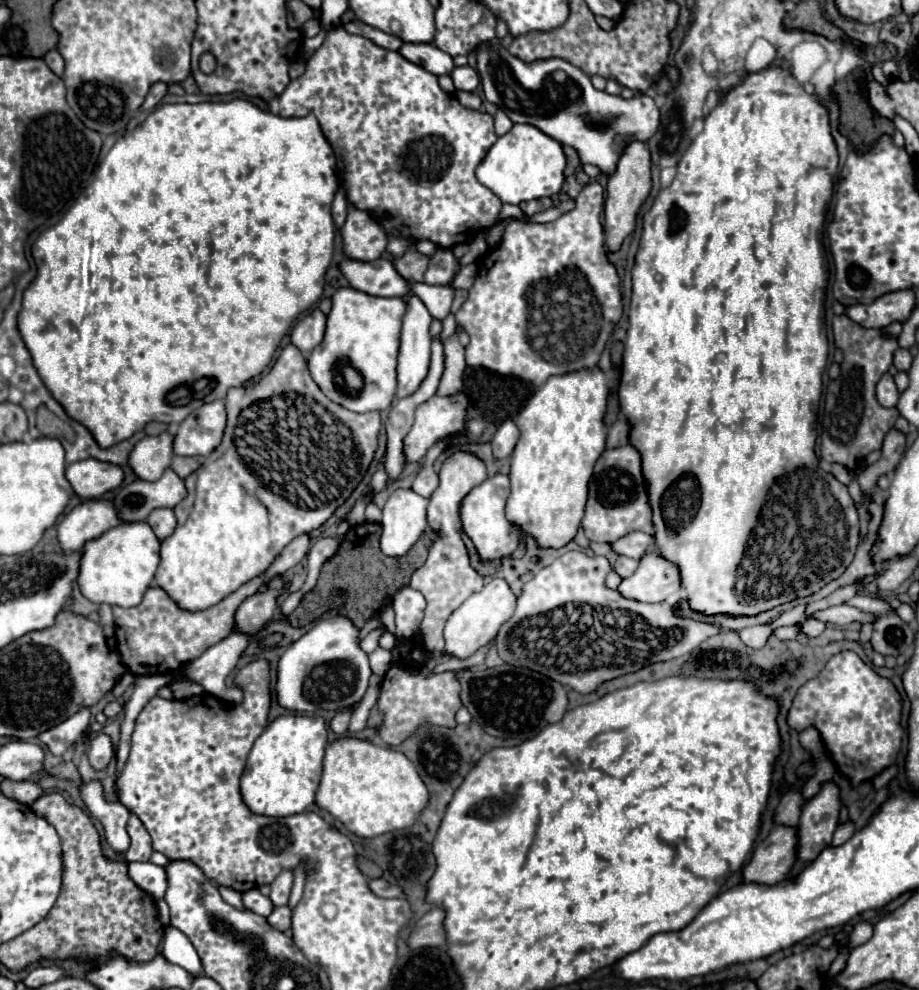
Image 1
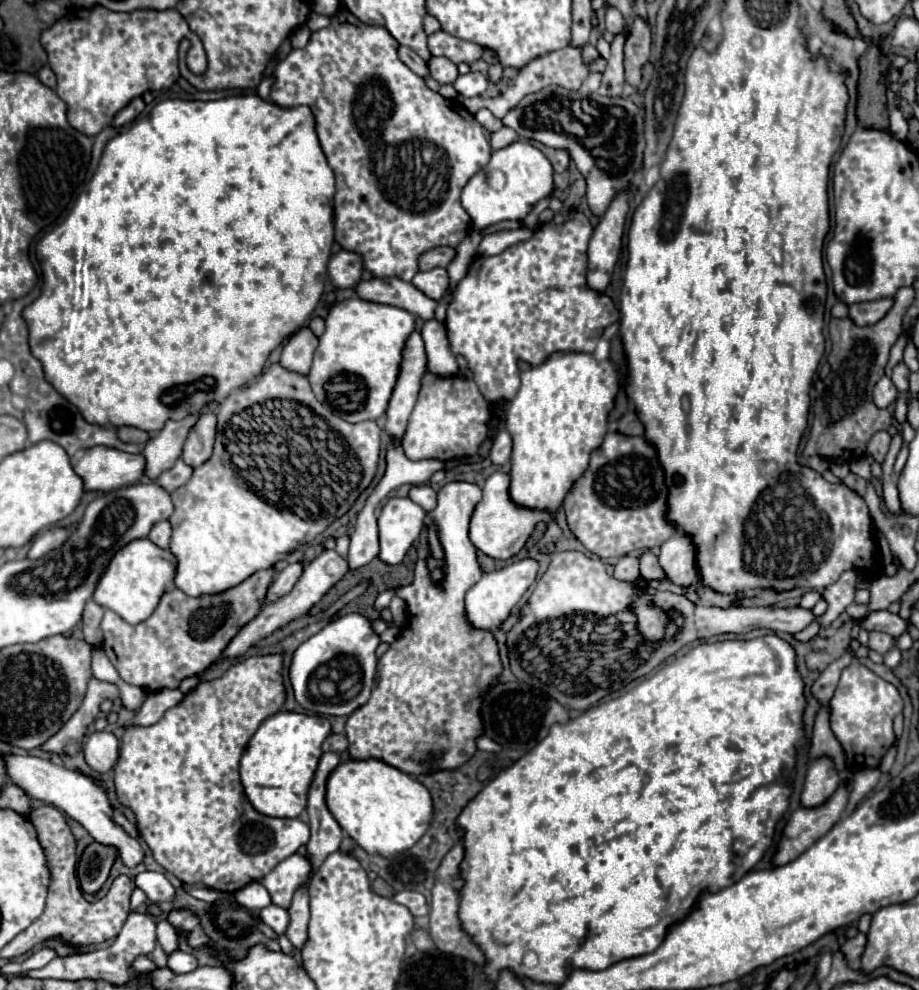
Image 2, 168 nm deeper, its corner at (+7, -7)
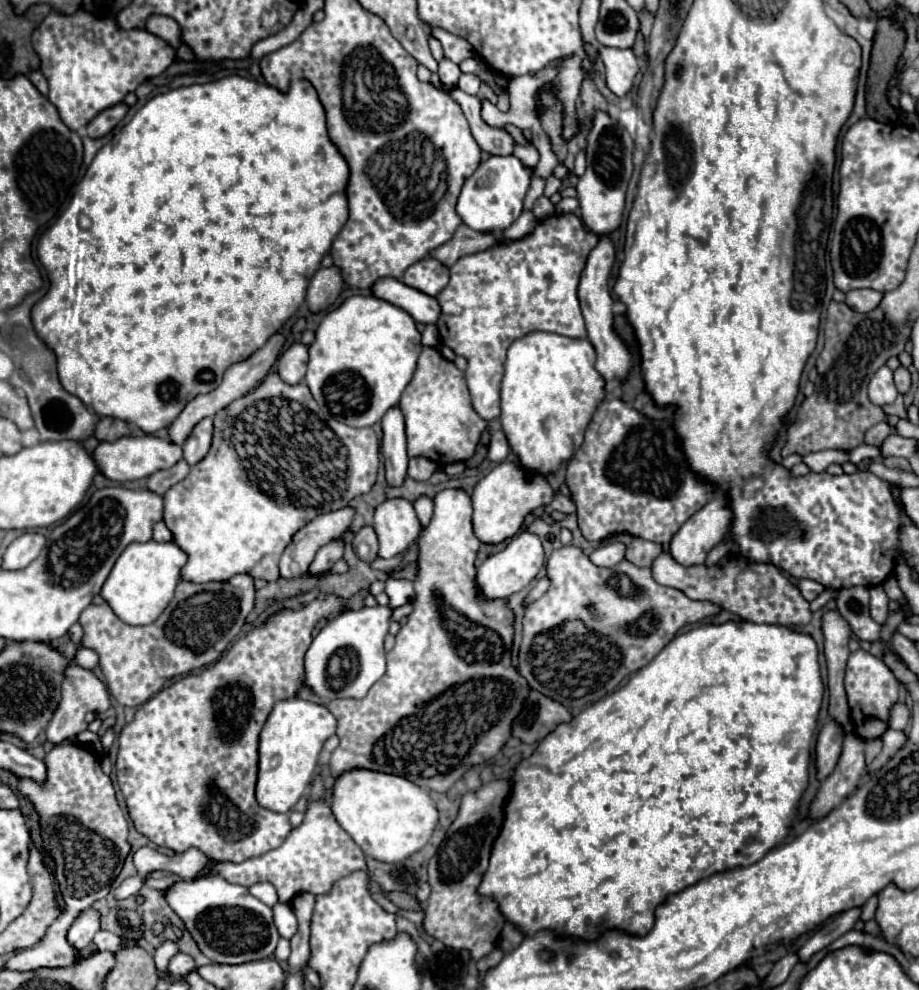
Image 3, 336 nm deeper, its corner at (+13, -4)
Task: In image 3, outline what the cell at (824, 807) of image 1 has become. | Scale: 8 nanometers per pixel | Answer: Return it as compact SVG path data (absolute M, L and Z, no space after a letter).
M827 721L825 727L819 731L815 745L815 769L819 781L823 781L835 769L841 755L841 743L843 729L835 721Z

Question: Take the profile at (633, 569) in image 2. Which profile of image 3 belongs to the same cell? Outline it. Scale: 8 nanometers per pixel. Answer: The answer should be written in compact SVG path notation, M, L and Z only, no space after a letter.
M633 537L633 541L629 543L629 547L625 551L625 559L631 561L633 565L637 565L637 567L649 567L651 561L661 551L663 551L661 545L651 543L651 541L645 541L645 539L639 539L639 537Z

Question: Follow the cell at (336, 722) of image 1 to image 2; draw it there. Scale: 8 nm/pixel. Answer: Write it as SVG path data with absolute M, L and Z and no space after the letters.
M331 734L331 736L327 736L327 740L323 742L323 750L325 750L325 752L341 754L343 750L347 750L347 738L345 738L343 734Z

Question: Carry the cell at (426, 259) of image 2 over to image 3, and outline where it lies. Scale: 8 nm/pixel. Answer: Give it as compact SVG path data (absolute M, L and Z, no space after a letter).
M459 225L455 235L445 245L429 251L427 257L441 261L445 267L451 267L459 257L485 251L495 243L497 243L497 235L483 235L479 231L471 231L467 225Z

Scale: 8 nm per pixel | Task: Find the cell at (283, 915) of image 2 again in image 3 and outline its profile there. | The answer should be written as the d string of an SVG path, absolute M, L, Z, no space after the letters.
M275 903L271 909L273 909L273 921L275 921L279 935L285 939L291 939L291 935L295 935L295 931L297 931L295 913L291 911L291 907L287 903Z

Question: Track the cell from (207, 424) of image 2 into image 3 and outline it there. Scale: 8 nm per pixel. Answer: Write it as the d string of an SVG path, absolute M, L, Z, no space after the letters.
M205 417L195 425L191 435L185 439L185 443L183 443L183 459L189 465L199 463L207 455L207 451L211 447L211 433L213 433L213 419Z

